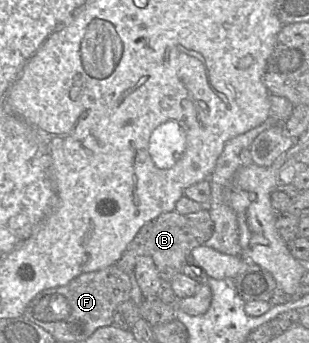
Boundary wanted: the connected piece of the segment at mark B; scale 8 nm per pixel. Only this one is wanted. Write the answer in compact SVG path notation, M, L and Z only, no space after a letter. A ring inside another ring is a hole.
M203 207L200 211L189 214L180 214L176 211L162 213L140 228L115 265L131 277L138 258L149 256L156 266L160 279L171 281L175 275L181 273L181 268L192 249L203 245L212 233L213 221L207 208Z

